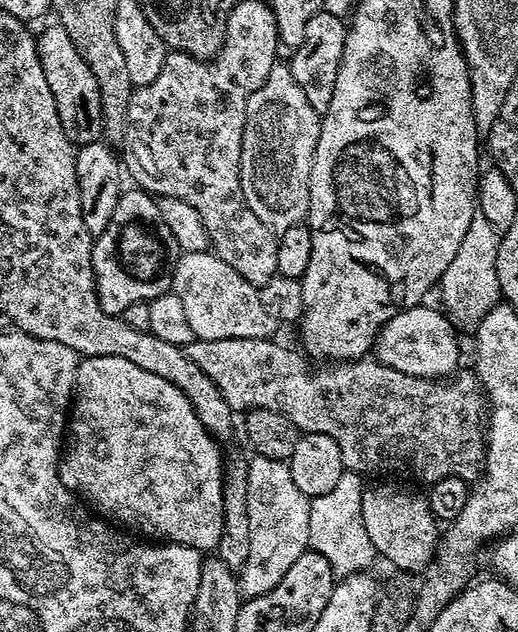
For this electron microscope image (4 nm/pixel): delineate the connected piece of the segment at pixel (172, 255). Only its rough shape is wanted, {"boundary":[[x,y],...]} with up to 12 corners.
{"boundary":[[121,191],[92,242],[107,316],[172,287],[182,255],[149,193]]}

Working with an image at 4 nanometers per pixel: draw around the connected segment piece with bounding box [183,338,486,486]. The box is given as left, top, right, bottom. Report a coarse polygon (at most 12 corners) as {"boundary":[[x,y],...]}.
{"boundary":[[272,338],[183,349],[233,413],[274,410],[349,472],[481,475],[484,387]]}

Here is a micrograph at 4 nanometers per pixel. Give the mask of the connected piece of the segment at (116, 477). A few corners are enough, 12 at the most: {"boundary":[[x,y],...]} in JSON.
{"boundary":[[85,356],[62,486],[144,538],[215,549],[225,457],[186,396]]}

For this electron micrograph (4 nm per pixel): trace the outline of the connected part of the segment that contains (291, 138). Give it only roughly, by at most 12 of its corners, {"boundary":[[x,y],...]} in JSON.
{"boundary":[[287,63],[247,102],[240,184],[278,236],[303,223],[321,115]]}

